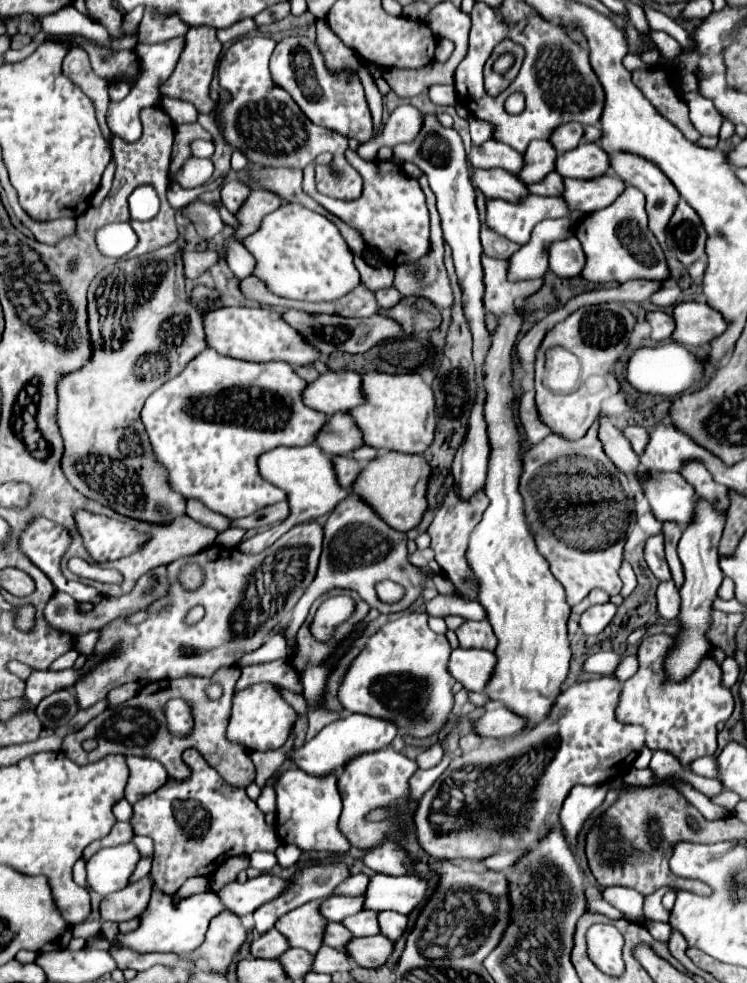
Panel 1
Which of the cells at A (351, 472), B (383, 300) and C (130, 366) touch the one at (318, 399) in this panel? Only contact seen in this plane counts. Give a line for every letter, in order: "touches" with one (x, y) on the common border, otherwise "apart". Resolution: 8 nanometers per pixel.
A: apart
B: apart
C: apart

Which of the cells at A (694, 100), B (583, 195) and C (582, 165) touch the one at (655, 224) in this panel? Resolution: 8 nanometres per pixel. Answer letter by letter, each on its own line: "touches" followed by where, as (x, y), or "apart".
A: apart
B: touches (619, 177)
C: touches (609, 163)

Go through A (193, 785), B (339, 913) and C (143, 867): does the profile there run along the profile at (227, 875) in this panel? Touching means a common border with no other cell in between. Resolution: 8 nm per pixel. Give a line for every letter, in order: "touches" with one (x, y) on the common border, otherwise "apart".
A: touches (215, 870)
B: apart
C: apart

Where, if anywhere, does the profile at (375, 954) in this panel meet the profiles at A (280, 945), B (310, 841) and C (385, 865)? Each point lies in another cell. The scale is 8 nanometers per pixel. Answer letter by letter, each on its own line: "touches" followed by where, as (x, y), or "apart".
A: apart
B: apart
C: apart

